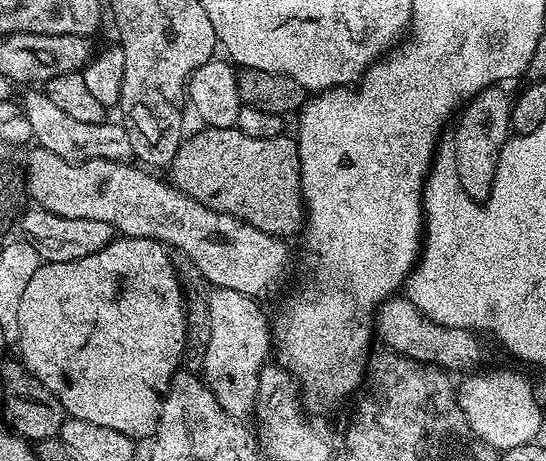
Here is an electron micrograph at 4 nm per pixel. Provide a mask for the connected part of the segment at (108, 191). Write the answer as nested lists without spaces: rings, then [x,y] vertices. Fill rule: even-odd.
[[[39,145],[32,149],[32,164],[26,170],[26,195],[29,200],[36,202],[33,204],[62,217],[106,221],[106,225],[115,228],[125,238],[153,239],[171,250],[178,249],[212,282],[213,288],[234,289],[245,297],[261,297],[283,277],[290,263],[290,251],[285,244],[287,242],[279,236],[262,233],[241,219],[211,210],[184,195],[169,182],[162,182],[146,173],[148,171],[145,168],[105,159],[88,159],[84,163],[77,163],[58,157]]]

